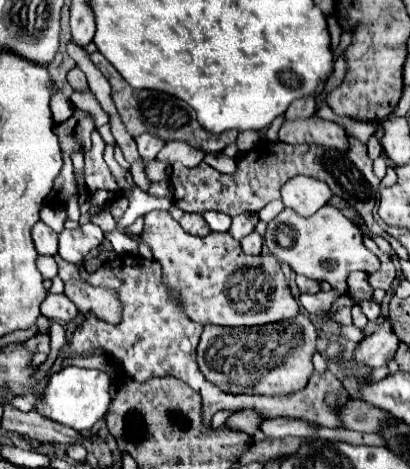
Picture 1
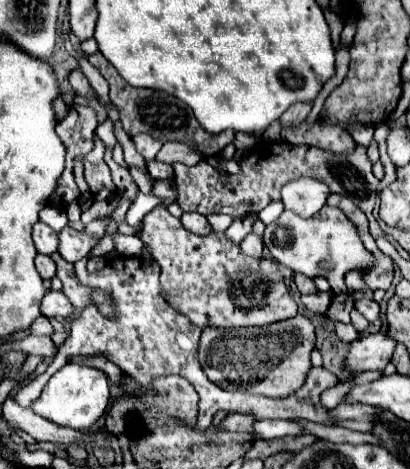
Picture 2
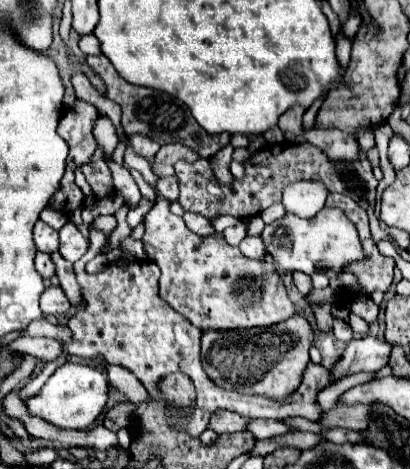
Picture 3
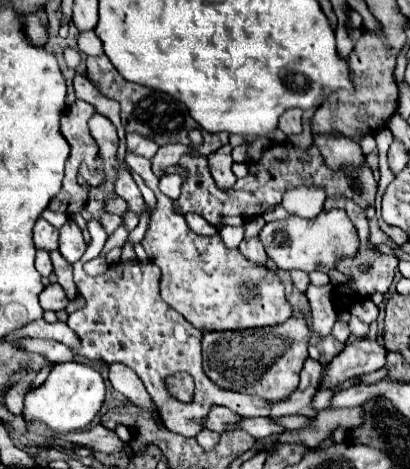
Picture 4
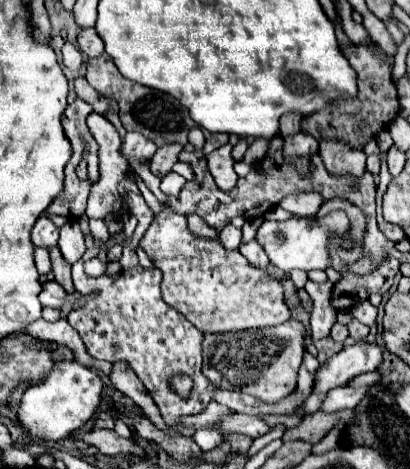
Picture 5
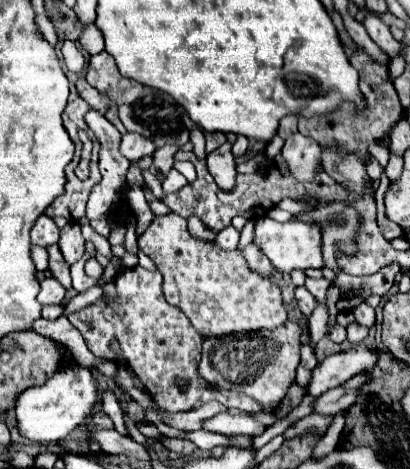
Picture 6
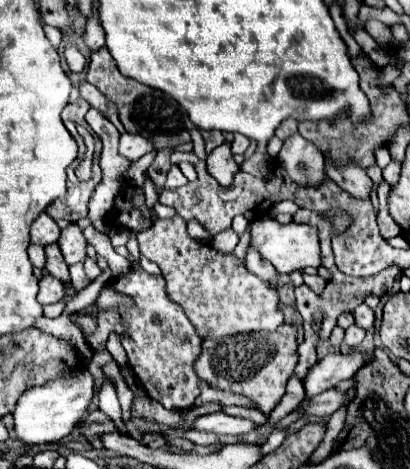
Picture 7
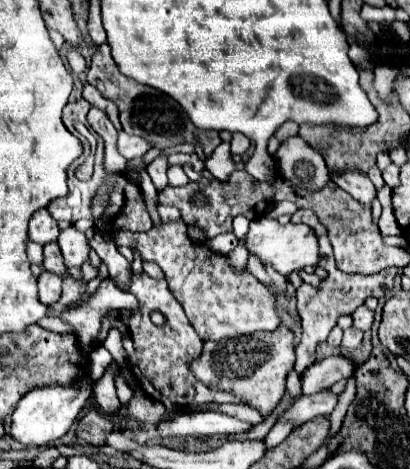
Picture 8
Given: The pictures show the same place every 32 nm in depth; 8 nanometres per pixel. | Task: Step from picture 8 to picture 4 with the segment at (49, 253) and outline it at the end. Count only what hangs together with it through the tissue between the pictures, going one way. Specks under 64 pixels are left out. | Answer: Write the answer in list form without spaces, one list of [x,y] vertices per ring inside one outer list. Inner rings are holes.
[[[52,250],[50,258],[52,258],[52,264],[54,264],[54,274],[58,278],[58,284],[64,288],[68,298],[76,298],[78,292],[76,292],[76,284],[72,280],[72,266],[60,256],[58,250]]]

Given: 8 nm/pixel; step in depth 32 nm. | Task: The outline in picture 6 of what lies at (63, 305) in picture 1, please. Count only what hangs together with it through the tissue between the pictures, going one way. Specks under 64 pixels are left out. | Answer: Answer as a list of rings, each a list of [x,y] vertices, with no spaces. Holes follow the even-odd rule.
[[[44,278],[40,282],[40,294],[38,294],[38,302],[40,304],[60,304],[64,300],[66,288],[56,280],[56,278]]]

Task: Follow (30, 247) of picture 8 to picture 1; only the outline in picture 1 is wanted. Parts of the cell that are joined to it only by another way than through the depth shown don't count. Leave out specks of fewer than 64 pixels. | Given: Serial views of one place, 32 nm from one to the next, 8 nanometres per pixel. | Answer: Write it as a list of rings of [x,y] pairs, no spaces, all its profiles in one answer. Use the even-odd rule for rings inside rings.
[[[38,256],[36,266],[38,266],[42,278],[54,278],[56,272],[58,272],[58,266],[56,266],[54,258],[48,258],[48,256]]]

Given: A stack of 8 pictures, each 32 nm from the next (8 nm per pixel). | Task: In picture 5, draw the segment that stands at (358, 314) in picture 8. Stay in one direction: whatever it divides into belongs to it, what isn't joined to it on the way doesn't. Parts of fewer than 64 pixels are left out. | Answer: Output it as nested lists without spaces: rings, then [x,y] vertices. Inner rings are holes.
[[[362,300],[360,304],[352,306],[350,312],[354,314],[356,320],[360,320],[360,322],[366,324],[366,326],[372,326],[372,324],[376,322],[376,308],[374,308],[368,300]]]

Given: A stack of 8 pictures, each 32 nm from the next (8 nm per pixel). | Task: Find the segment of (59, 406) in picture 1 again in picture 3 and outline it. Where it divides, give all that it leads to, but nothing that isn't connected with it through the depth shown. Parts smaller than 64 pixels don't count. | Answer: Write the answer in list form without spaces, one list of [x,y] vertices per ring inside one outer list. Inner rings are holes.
[[[66,362],[48,378],[42,390],[26,400],[26,408],[32,416],[46,420],[60,430],[86,430],[102,412],[108,398],[108,382],[102,370],[86,364]]]

